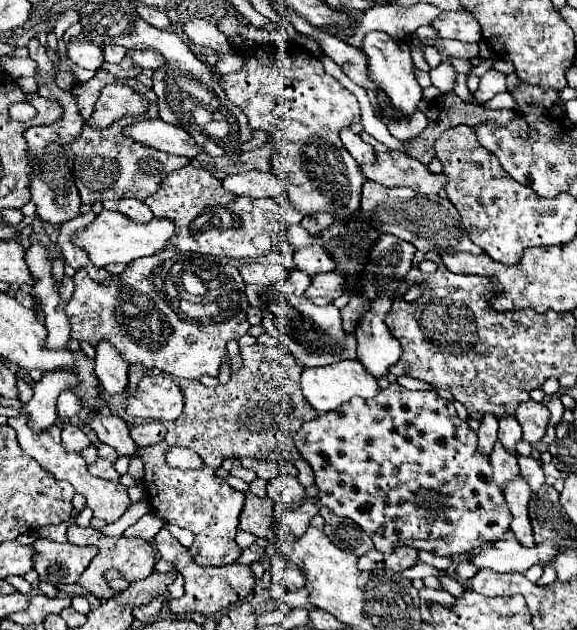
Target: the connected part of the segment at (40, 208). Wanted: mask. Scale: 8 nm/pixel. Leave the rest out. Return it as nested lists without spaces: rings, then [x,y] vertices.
[[[32,38],[28,42],[28,52],[30,58],[38,64],[36,76],[34,76],[38,84],[38,94],[51,100],[59,101],[64,109],[62,120],[54,122],[50,126],[32,126],[24,132],[26,144],[28,144],[28,158],[32,164],[32,174],[30,174],[30,192],[32,198],[30,202],[36,204],[36,212],[44,222],[50,224],[64,224],[68,220],[72,220],[74,216],[80,214],[80,194],[74,186],[74,176],[72,176],[72,160],[74,160],[74,152],[72,152],[72,142],[78,138],[80,130],[82,130],[82,116],[78,112],[74,94],[70,88],[62,90],[56,84],[56,70],[52,66],[52,60],[48,58],[46,48]]]

